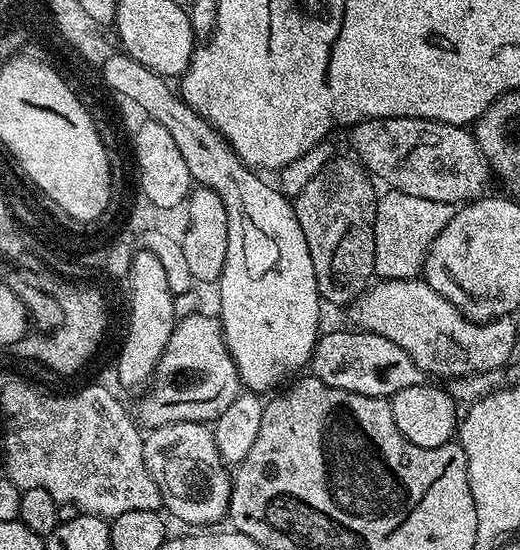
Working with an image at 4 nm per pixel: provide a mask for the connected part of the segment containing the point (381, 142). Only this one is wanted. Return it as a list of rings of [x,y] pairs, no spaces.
[[[368,118],[352,127],[350,134],[353,134],[349,142],[353,145],[352,153],[356,161],[374,179],[382,178],[389,190],[454,204],[468,204],[488,191],[485,189],[489,186],[489,178],[491,182],[491,167],[487,164],[477,139],[473,137],[472,129],[426,118]]]

